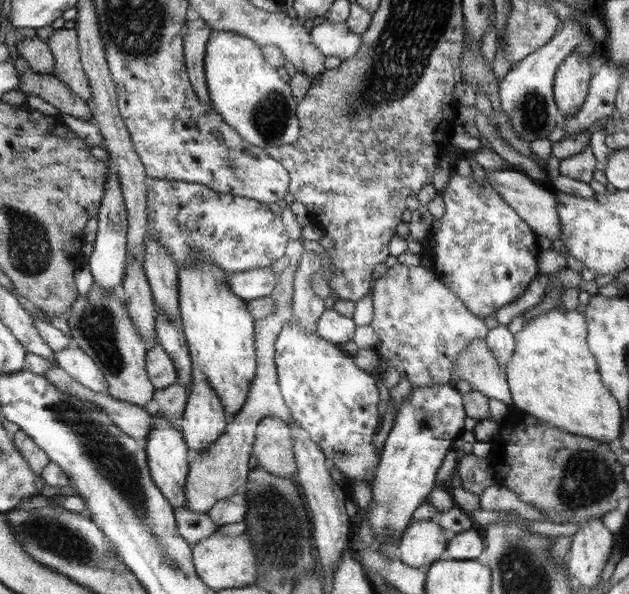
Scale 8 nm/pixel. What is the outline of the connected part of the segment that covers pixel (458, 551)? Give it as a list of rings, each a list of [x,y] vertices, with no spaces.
[[[474,528],[453,536],[443,554],[445,559],[481,560],[485,544],[479,528]]]

